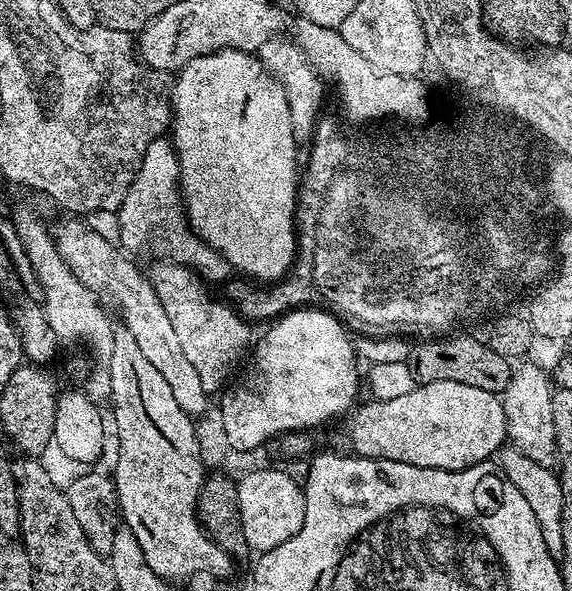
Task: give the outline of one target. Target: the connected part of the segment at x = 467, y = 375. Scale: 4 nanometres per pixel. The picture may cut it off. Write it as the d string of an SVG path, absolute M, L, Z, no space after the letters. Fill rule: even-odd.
M460 334L457 338L454 336L436 336L433 342L420 342L411 347L408 351L408 367L410 376L418 384L434 384L434 380L458 380L458 384L470 384L470 388L486 388L486 392L496 394L503 391L504 385L507 384L510 377L509 359L503 358L498 352L494 352L491 346L488 346L479 337L467 338L466 335Z

